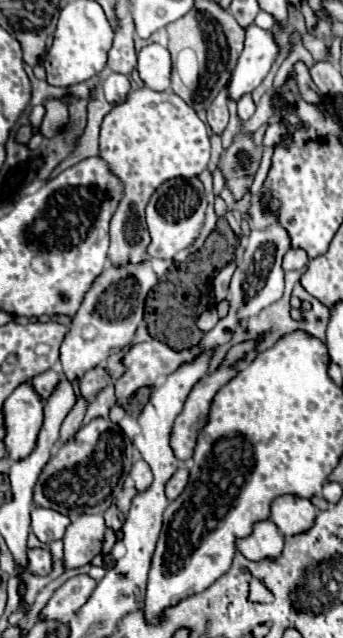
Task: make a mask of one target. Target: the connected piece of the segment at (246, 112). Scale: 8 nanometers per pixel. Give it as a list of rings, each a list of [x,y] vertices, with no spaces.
[[[244,94],[240,100],[238,100],[238,116],[242,120],[248,120],[256,110],[256,104],[252,100],[252,94]]]

